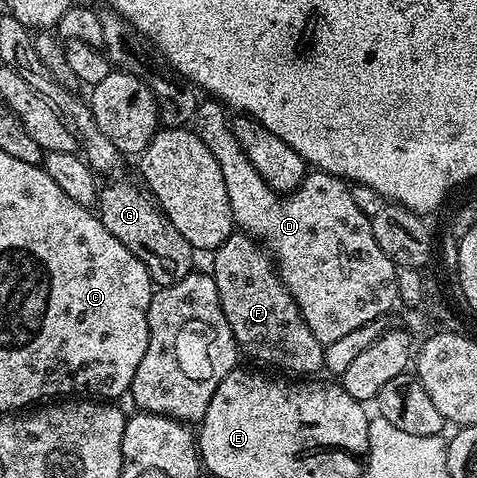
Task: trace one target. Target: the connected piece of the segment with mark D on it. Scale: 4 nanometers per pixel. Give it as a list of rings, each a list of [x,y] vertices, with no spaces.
[[[210,97],[204,98],[202,102],[200,102],[199,105],[199,113],[198,113],[198,119],[197,119],[197,134],[201,137],[201,141],[205,141],[205,147],[209,149],[209,153],[213,153],[213,157],[217,161],[217,166],[221,169],[221,177],[223,180],[225,180],[225,190],[229,192],[229,205],[233,209],[233,217],[235,218],[235,226],[238,228],[238,230],[241,232],[248,231],[250,238],[252,240],[258,241],[266,250],[269,252],[277,270],[279,273],[280,279],[283,280],[283,283],[287,288],[289,289],[289,293],[291,296],[295,298],[297,301],[297,305],[301,309],[301,313],[305,317],[305,321],[309,325],[309,329],[313,329],[313,333],[317,337],[317,341],[321,341],[324,345],[328,343],[332,343],[333,341],[341,341],[341,337],[345,337],[345,333],[353,333],[353,329],[361,329],[361,325],[369,325],[370,323],[374,323],[376,321],[382,320],[384,317],[383,314],[386,313],[387,310],[390,309],[391,306],[396,306],[399,294],[397,293],[397,273],[395,272],[397,264],[392,261],[390,255],[386,255],[383,250],[381,249],[381,245],[377,245],[377,237],[373,237],[373,229],[371,228],[371,221],[368,219],[367,215],[365,213],[361,213],[361,209],[357,209],[357,204],[353,201],[353,193],[351,192],[351,187],[348,186],[344,180],[341,180],[336,177],[336,175],[330,175],[327,171],[320,171],[318,169],[312,170],[304,179],[301,180],[298,187],[295,188],[294,191],[289,191],[286,193],[280,193],[278,191],[274,191],[272,189],[271,185],[269,183],[266,183],[266,181],[261,177],[261,173],[257,173],[257,169],[253,165],[253,161],[249,161],[249,157],[244,153],[244,151],[241,149],[241,141],[237,141],[237,137],[233,133],[233,129],[231,128],[231,119],[229,118],[229,111],[224,104],[220,103],[219,100],[213,99]]]

